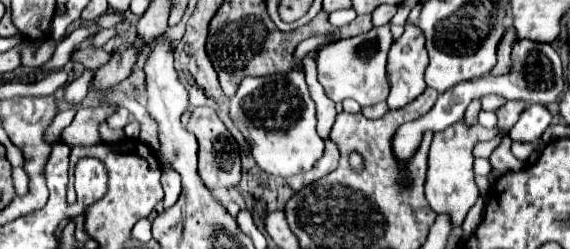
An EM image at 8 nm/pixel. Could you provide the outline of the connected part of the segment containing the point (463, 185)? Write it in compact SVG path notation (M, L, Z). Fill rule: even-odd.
M463 119L459 123L453 123L451 127L433 133L431 149L429 149L429 167L427 167L427 183L425 183L425 195L433 211L437 213L449 213L453 225L461 225L469 209L475 205L479 197L479 189L473 179L473 145L477 141L485 141L495 137L497 131L485 129L479 123L467 125Z

